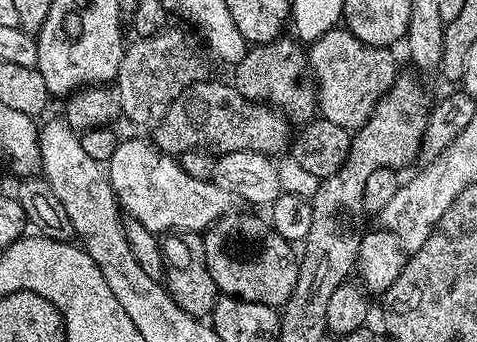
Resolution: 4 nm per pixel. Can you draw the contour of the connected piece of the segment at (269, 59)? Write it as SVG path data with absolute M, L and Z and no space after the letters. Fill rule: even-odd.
M289 37L251 45L244 60L233 67L232 84L248 100L261 102L263 106L270 106L283 114L287 122L305 124L314 121L318 114L318 88L310 67L309 53L301 41Z

